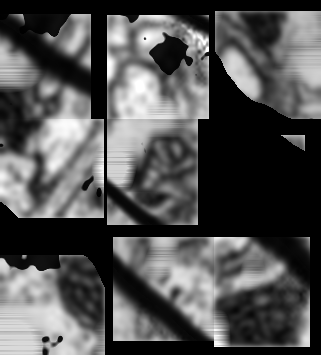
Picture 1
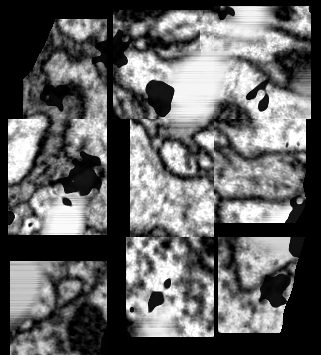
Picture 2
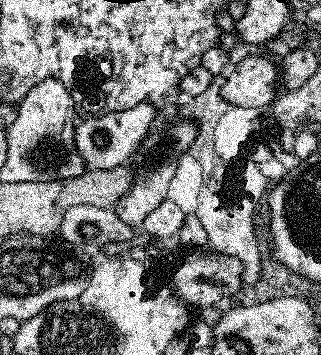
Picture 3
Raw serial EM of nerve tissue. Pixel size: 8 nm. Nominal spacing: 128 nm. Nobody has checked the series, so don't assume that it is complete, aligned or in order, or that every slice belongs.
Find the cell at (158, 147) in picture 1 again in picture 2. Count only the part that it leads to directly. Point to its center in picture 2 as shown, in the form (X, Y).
(214, 136)

